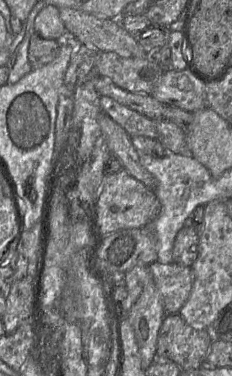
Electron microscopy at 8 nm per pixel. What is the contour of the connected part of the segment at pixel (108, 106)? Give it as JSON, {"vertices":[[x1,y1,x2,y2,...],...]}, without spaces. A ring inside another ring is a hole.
{"vertices":[[100,96,101,110,119,124,130,137,145,136,157,139,156,122,134,111,114,99]]}

